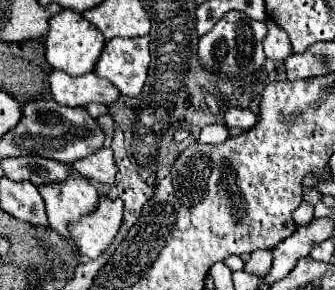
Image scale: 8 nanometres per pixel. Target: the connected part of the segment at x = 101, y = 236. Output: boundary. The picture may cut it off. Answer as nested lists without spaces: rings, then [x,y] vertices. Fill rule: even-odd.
[[[100,195],[100,207],[96,213],[82,217],[70,229],[80,253],[88,259],[98,259],[106,247],[114,241],[122,225],[122,199],[108,199]]]

